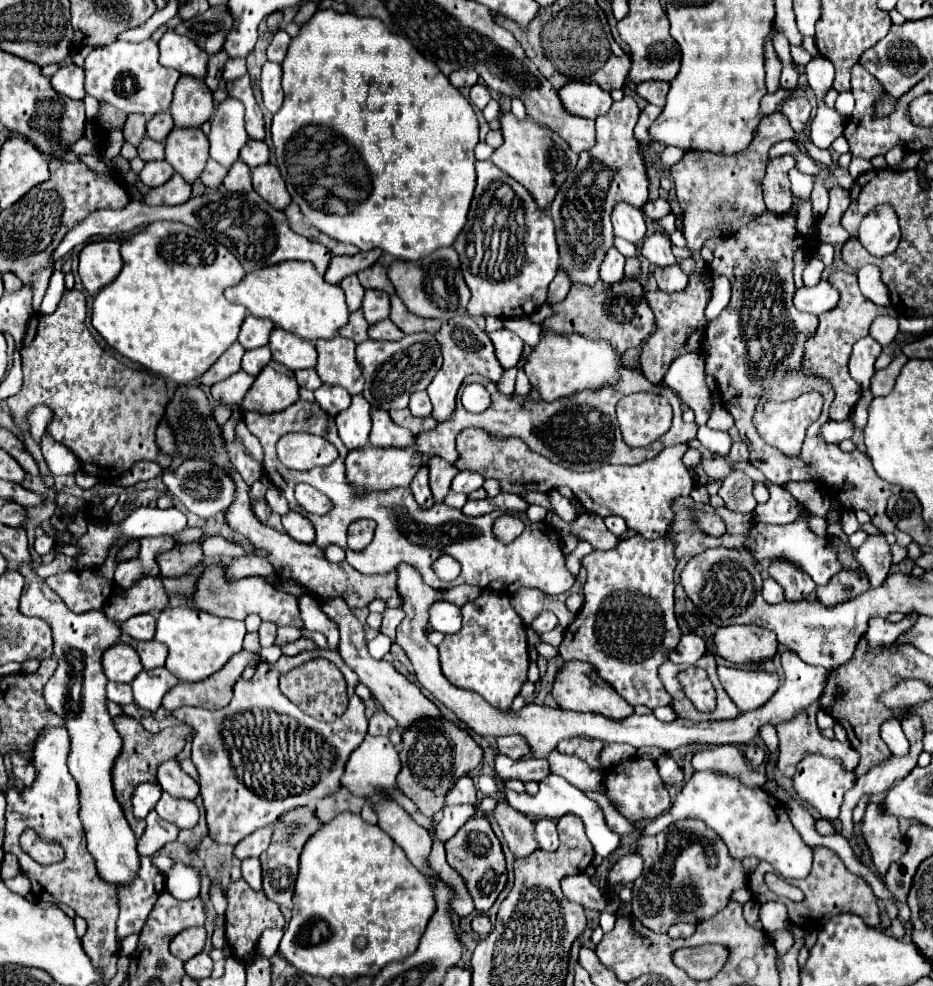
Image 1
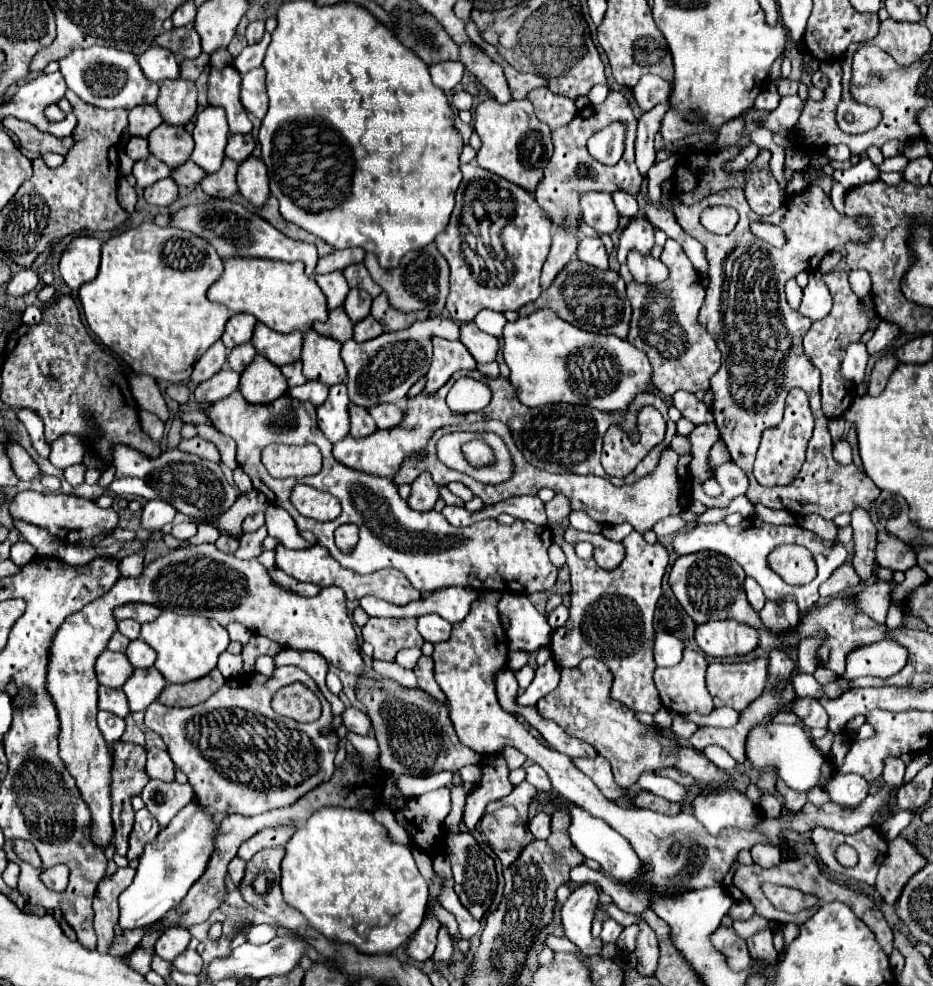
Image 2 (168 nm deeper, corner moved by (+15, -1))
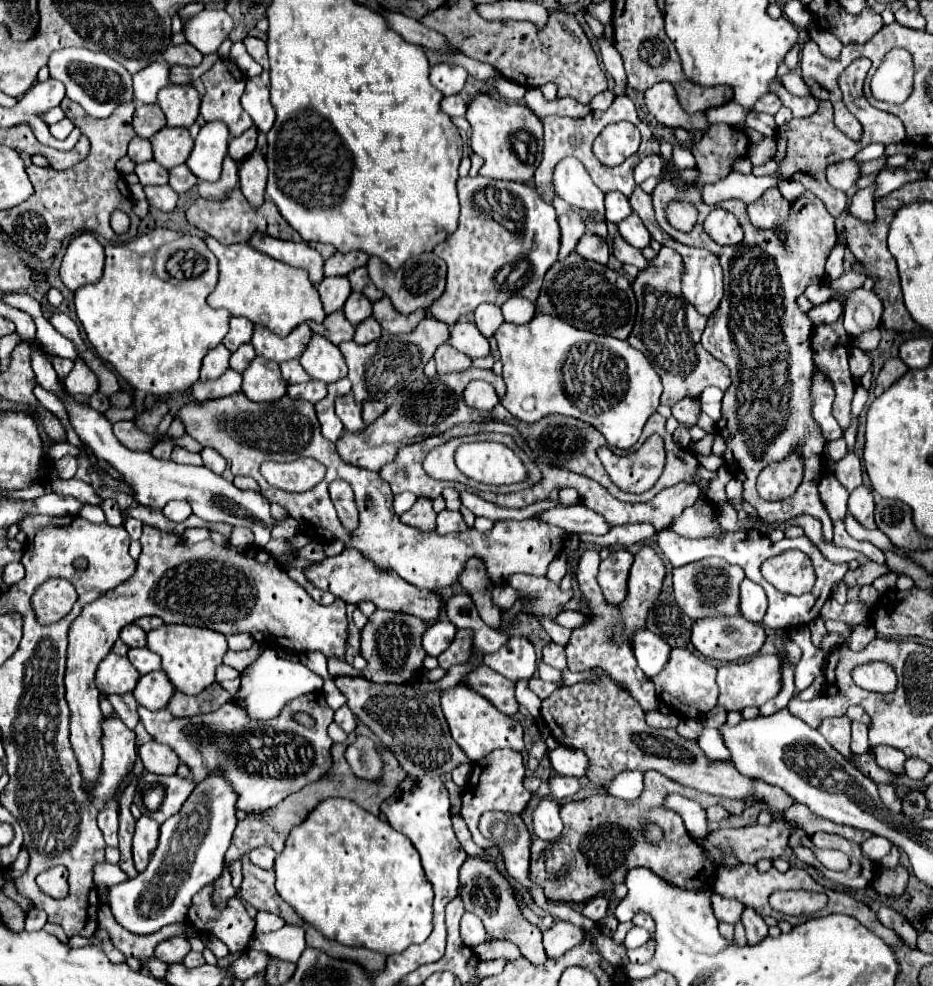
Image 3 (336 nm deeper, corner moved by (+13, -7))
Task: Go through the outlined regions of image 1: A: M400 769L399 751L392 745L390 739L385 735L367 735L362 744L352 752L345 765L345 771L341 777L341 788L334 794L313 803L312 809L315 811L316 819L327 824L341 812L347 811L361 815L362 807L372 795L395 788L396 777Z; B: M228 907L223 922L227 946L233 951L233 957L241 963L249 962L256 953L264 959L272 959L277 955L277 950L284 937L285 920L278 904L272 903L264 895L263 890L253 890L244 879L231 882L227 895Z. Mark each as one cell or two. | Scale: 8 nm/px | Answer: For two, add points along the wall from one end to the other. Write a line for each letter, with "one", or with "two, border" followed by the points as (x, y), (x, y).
A: two, border (341, 786), (347, 787), (356, 795), (362, 795), (366, 799)
B: two, border (284, 929), (277, 927), (266, 928), (257, 939), (255, 952)

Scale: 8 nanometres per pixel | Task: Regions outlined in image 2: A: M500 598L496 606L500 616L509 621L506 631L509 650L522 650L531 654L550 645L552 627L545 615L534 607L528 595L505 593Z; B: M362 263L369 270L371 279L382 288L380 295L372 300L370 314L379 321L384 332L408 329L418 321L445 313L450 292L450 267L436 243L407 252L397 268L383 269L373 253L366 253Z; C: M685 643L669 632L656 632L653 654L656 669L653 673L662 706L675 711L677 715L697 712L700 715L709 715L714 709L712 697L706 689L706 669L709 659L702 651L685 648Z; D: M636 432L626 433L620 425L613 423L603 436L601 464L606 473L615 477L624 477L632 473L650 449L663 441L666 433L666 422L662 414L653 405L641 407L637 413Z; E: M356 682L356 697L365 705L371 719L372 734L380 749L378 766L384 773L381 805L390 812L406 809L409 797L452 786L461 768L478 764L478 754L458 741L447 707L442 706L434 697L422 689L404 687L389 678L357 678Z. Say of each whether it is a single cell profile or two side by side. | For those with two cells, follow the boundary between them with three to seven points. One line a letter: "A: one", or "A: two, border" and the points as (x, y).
A: one
B: two, border (382, 292), (385, 293), (388, 302), (399, 310), (409, 312), (425, 309), (430, 315)
C: two, border (684, 647), (679, 662), (672, 666), (656, 667)
D: one
E: two, border (455, 775), (450, 770), (440, 770), (428, 776), (401, 774), (396, 784), (407, 797)

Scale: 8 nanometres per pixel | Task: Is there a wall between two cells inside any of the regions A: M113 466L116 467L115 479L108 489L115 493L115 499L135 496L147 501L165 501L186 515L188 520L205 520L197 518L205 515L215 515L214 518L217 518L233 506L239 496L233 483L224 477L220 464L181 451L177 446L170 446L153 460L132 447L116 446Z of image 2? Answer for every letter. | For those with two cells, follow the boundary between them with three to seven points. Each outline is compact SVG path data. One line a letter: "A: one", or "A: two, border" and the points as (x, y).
A: one

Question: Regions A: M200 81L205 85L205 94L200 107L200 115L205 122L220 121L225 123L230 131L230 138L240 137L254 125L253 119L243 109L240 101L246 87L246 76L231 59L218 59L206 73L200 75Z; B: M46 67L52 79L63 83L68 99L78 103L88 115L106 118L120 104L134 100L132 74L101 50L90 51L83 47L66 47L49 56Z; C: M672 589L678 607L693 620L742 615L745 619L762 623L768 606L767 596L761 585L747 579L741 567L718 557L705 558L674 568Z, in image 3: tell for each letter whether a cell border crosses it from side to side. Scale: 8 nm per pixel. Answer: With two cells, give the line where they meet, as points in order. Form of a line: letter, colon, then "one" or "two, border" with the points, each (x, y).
A: one
B: one
C: two, border (745, 577), (738, 587), (738, 611), (740, 614)

